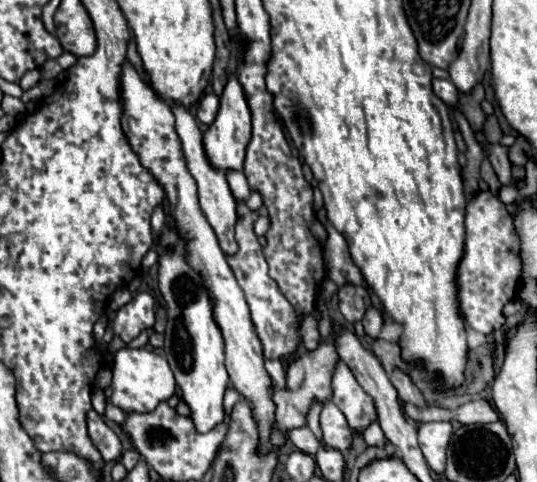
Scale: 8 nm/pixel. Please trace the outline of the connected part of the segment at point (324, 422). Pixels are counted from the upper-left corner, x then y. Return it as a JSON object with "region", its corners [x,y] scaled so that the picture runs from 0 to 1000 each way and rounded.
{"region":[[[611,830],[600,842],[596,888],[600,888],[603,917],[611,921],[611,929],[648,934],[655,925],[655,892],[648,888],[641,859],[633,855],[633,846],[618,830]]]}

